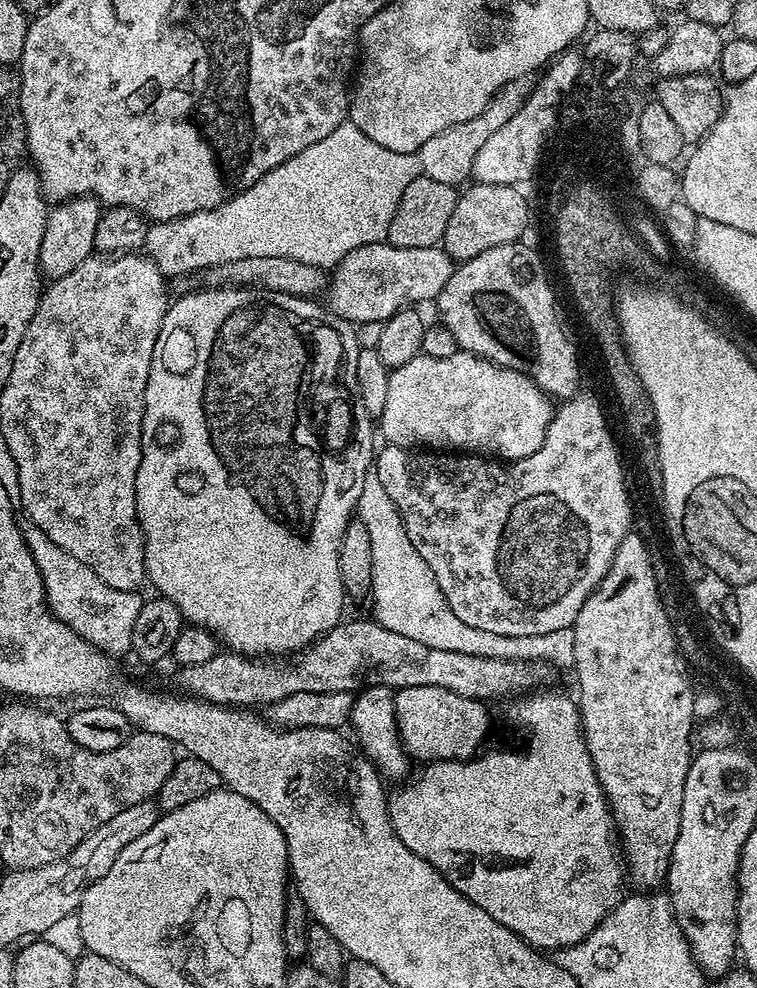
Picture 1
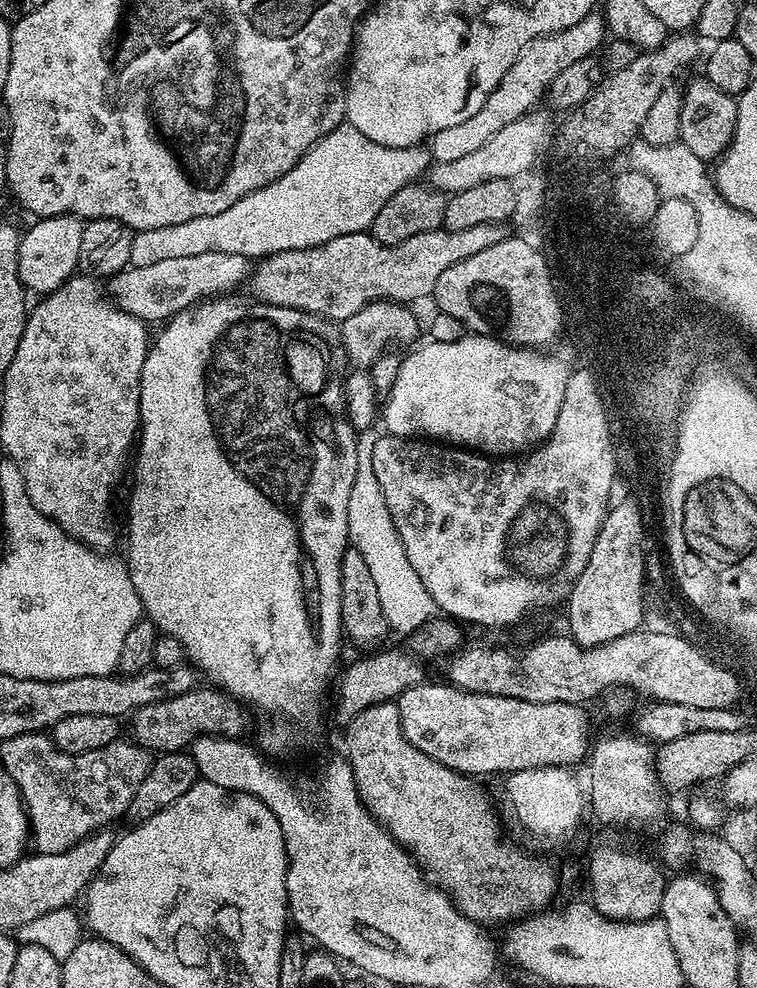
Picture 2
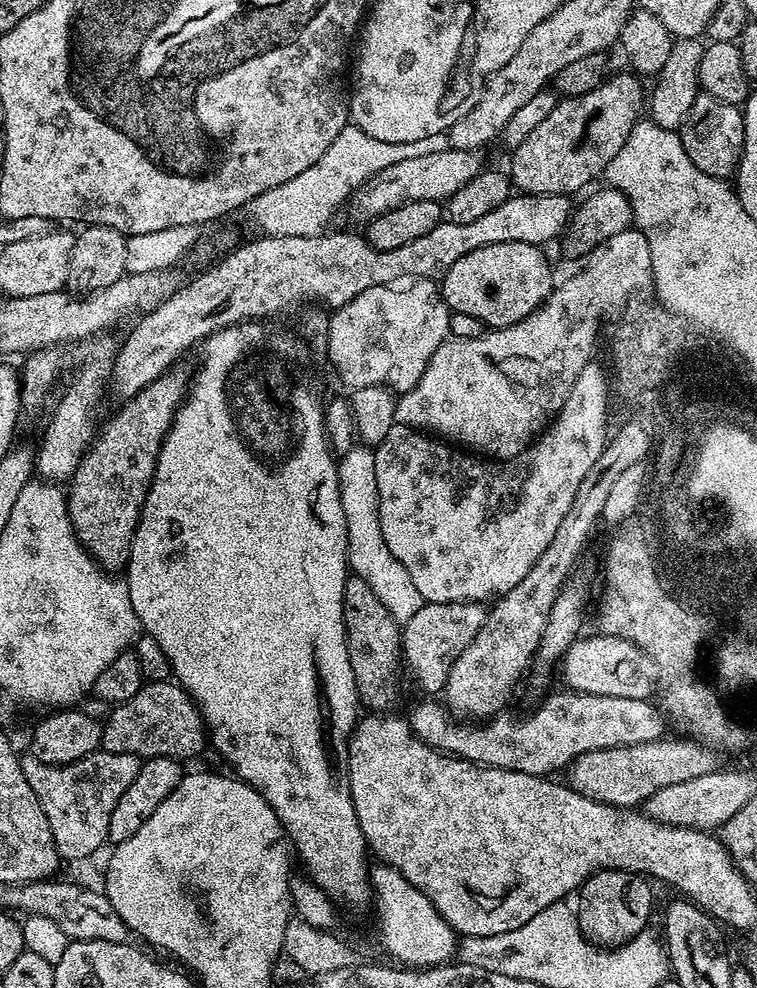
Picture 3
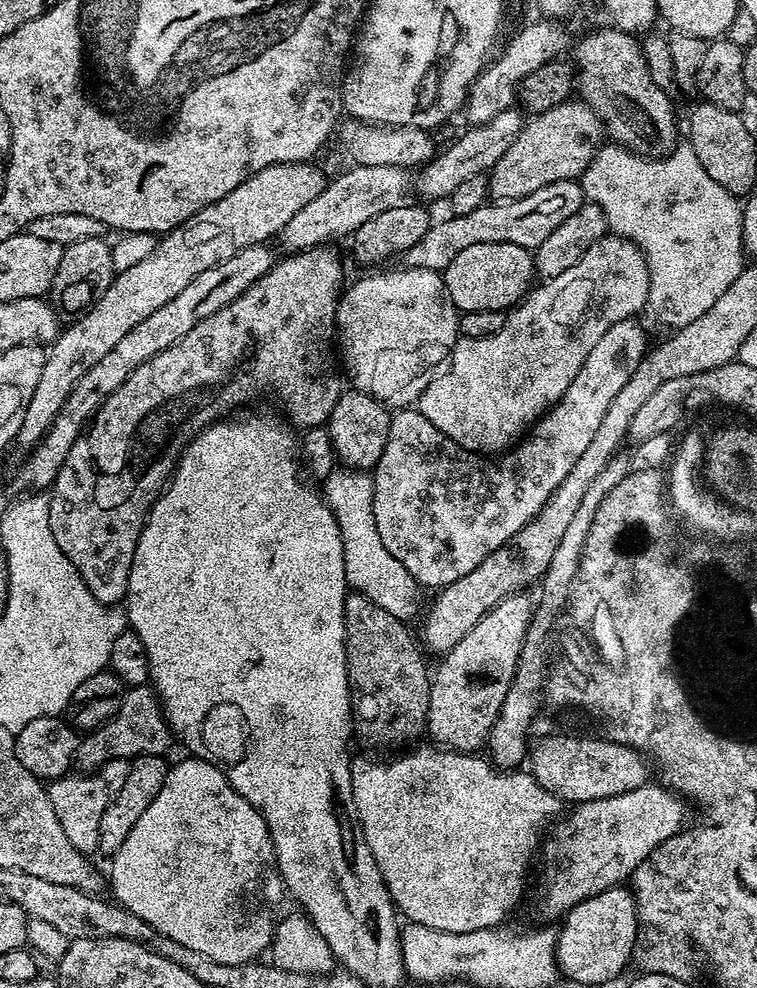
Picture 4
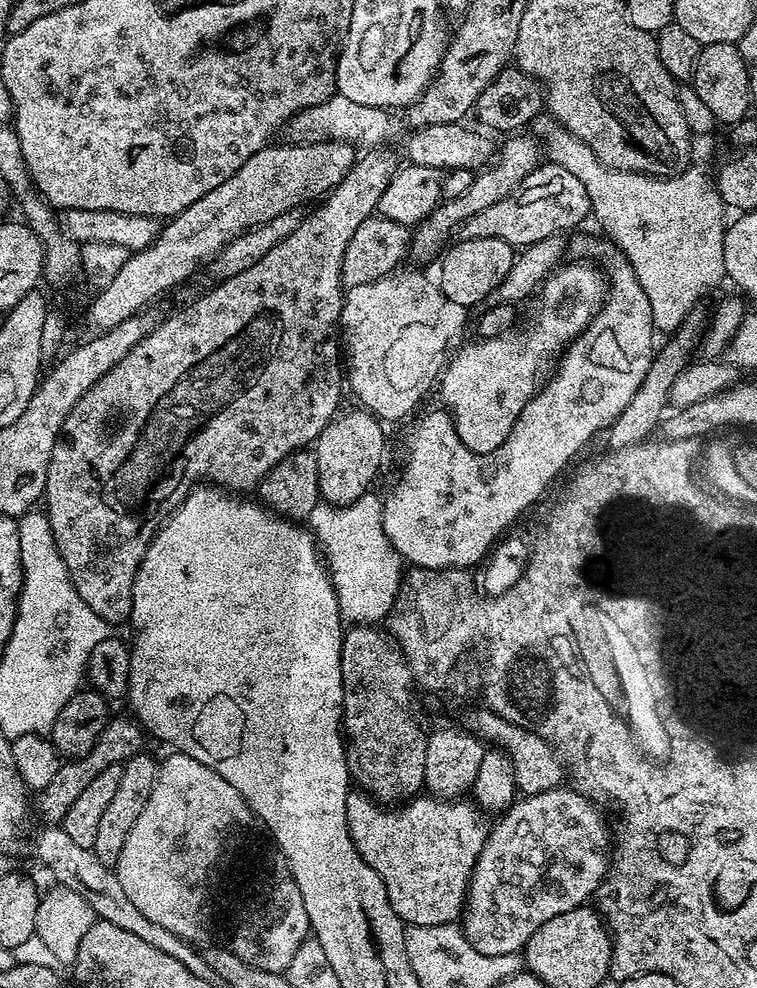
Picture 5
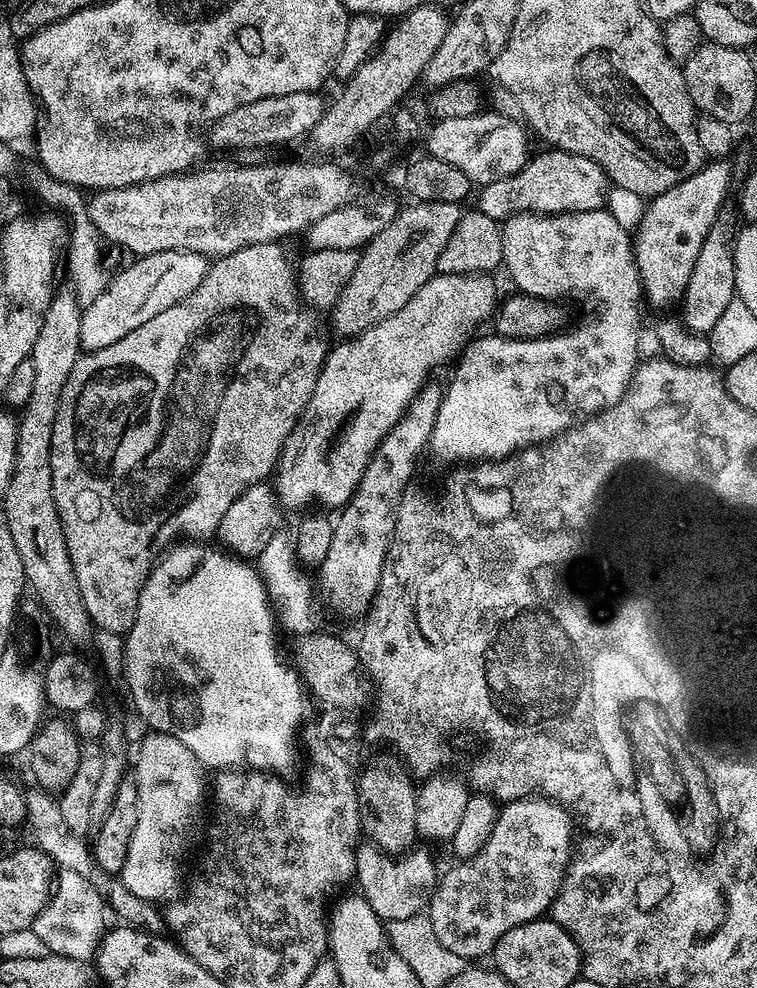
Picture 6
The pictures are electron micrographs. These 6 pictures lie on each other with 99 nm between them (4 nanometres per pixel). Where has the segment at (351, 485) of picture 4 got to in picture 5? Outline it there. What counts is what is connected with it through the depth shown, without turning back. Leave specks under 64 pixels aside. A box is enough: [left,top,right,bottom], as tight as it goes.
[306,494,402,625]

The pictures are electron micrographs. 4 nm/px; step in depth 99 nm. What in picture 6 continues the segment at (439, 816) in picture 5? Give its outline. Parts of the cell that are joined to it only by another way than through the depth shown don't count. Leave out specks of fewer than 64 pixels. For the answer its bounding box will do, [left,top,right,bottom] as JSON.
[355,842,437,921]

